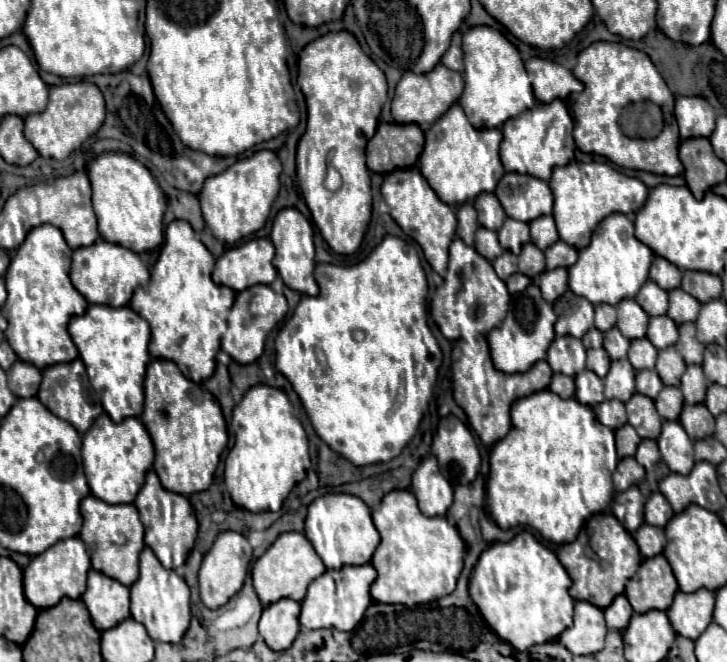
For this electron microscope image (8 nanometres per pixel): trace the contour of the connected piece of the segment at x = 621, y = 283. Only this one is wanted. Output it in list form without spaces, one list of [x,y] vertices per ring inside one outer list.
[[[612,213],[604,221],[600,221],[600,225],[592,233],[590,245],[580,251],[576,265],[568,269],[568,287],[594,305],[618,305],[622,299],[634,297],[640,285],[644,285],[652,259],[652,249],[636,239],[634,223],[624,213]]]

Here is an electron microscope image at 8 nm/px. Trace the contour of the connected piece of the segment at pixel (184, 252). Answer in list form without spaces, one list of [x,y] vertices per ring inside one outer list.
[[[172,221],[146,289],[136,289],[130,299],[130,307],[150,323],[150,355],[174,361],[194,383],[202,383],[214,373],[216,353],[236,296],[232,289],[212,281],[214,261],[188,221]]]

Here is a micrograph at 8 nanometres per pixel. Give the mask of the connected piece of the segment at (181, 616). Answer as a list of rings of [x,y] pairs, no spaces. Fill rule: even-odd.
[[[148,547],[140,553],[140,577],[130,585],[130,615],[146,627],[154,641],[178,643],[190,625],[190,589],[186,581],[174,569],[164,569]]]

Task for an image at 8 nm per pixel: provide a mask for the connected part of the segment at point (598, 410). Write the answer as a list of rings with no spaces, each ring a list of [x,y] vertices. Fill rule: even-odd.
[[[602,401],[600,405],[594,405],[592,411],[596,413],[598,421],[610,429],[618,429],[626,423],[626,409],[622,401]]]

